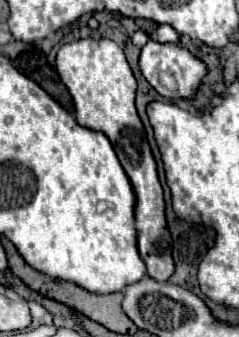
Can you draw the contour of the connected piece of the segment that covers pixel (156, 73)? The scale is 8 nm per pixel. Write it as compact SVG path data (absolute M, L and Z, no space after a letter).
M148 40L148 44L142 48L140 70L144 78L150 82L150 86L166 98L192 98L200 80L206 74L204 62L188 50L180 48L178 44L158 44L154 40Z

